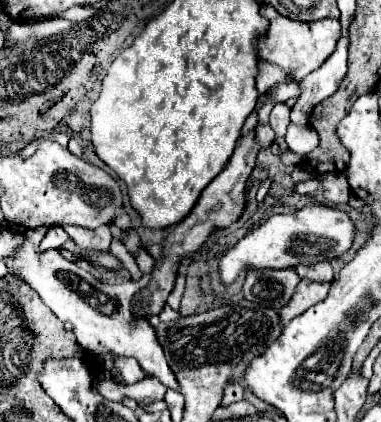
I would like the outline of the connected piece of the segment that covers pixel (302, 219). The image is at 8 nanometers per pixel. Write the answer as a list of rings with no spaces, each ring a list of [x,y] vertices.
[[[307,206],[295,214],[275,214],[259,228],[245,234],[231,250],[219,260],[219,278],[223,286],[231,286],[241,272],[247,270],[285,270],[299,264],[313,266],[321,260],[341,256],[351,248],[355,226],[351,218],[329,206]]]

